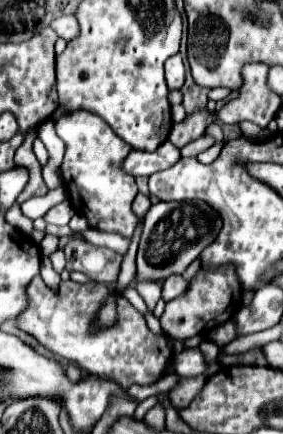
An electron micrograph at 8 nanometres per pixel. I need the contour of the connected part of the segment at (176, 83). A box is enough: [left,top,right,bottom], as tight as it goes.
[165,54,185,90]

